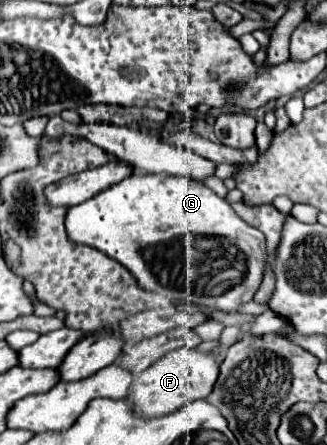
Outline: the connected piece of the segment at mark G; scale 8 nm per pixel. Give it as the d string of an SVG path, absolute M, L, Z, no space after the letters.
M136 172L108 190L102 190L98 196L68 208L66 234L74 244L92 246L118 260L134 274L142 288L158 294L168 292L176 300L186 300L210 310L240 310L254 298L266 268L266 244L262 232L238 218L224 198L214 194L202 182L186 176Z

